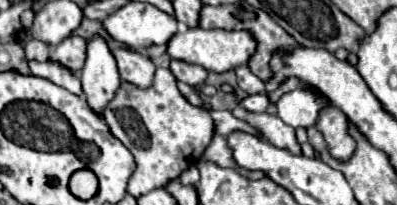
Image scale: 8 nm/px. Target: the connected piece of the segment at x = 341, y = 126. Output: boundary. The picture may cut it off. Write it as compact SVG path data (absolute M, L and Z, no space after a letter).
M325 105L319 111L319 119L315 126L323 135L325 141L331 149L331 153L335 155L335 159L349 159L351 151L355 151L355 141L347 135L347 127L349 121L347 117L333 105Z

